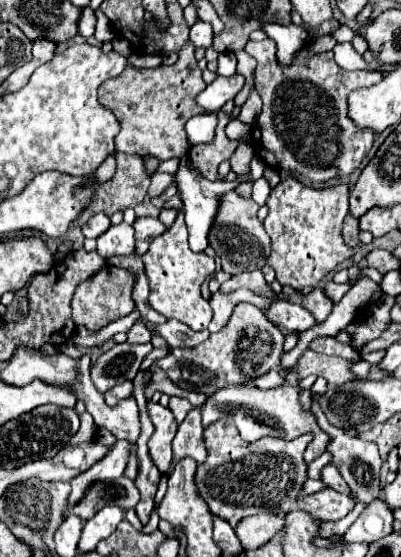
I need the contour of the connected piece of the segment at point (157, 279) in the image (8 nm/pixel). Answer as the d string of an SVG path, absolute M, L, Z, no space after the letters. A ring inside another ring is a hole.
M179 211L173 225L159 237L155 237L149 245L149 251L143 255L145 273L149 277L151 295L149 305L165 315L167 319L177 319L185 325L189 325L193 331L207 329L213 309L209 301L201 297L201 285L203 281L215 271L213 257L207 257L205 253L193 253L187 243L187 227L183 221L183 213Z

